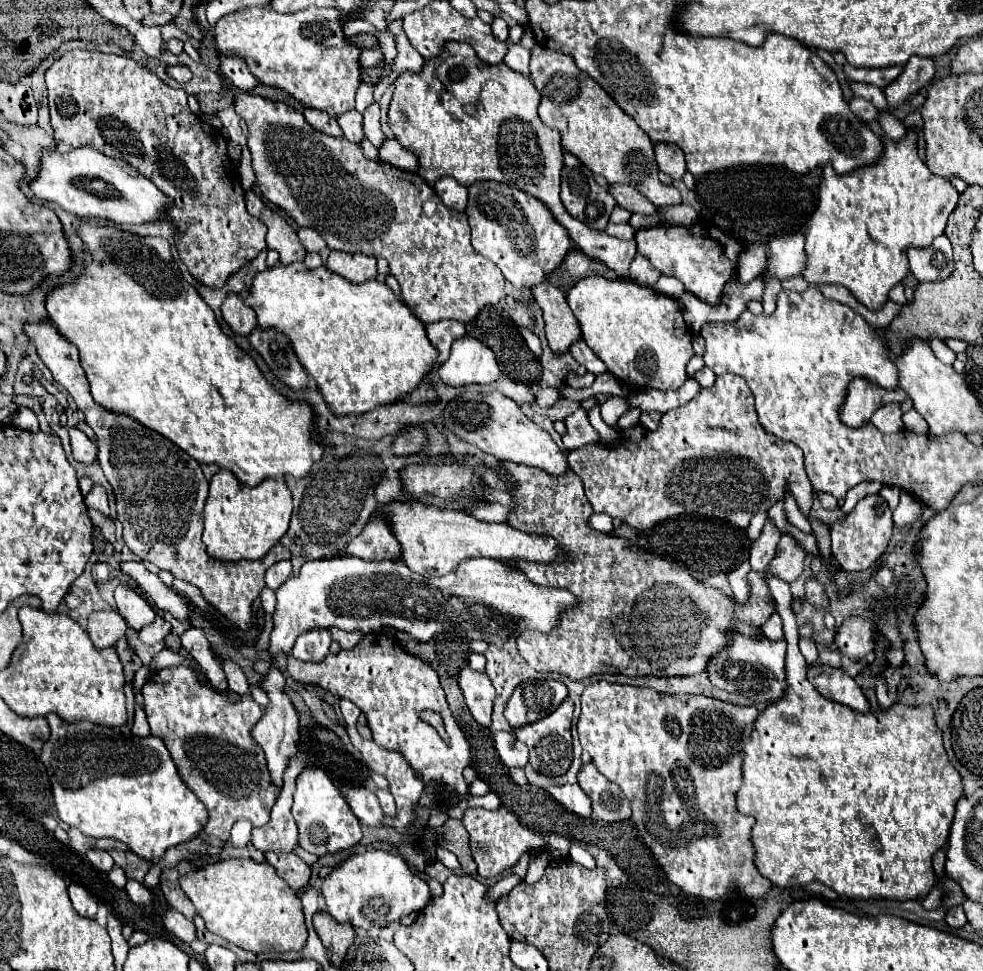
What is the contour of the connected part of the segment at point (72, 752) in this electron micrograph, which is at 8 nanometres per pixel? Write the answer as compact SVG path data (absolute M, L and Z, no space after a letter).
M47 714L47 722L51 726L51 736L47 740L47 744L43 746L43 752L41 752L41 762L45 764L47 768L47 774L49 774L49 780L51 780L51 788L53 788L53 800L55 800L55 808L57 808L57 814L63 822L67 822L69 826L75 826L79 828L85 836L91 836L91 838L115 838L115 840L121 840L125 842L137 856L145 858L145 860L159 860L171 846L177 846L177 844L183 844L183 842L189 842L193 840L207 824L209 816L207 816L207 810L203 808L203 804L199 802L199 798L193 794L193 790L183 782L183 778L179 776L179 770L175 766L175 762L171 760L169 756L169 750L165 748L163 740L155 738L155 736L145 736L145 738L135 738L129 728L107 728L107 726L97 726L97 724L91 724L91 722L75 722L75 724L69 724L65 722L63 718L59 718L57 714Z

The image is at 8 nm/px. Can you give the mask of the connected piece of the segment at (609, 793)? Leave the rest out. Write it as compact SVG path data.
M583 764L579 770L579 786L593 802L593 814L603 822L621 822L631 816L629 800L621 788L607 780L593 764Z

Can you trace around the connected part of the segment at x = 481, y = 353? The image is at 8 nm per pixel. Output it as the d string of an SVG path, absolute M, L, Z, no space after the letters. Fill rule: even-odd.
M463 336L453 342L451 356L437 370L439 378L449 386L491 384L503 372L497 364L495 352L473 336Z

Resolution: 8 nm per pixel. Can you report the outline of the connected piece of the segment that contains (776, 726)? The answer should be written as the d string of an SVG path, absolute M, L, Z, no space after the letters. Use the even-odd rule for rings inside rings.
M777 606L777 610L779 610L779 616L783 620L783 632L785 632L787 642L785 670L789 676L789 686L777 702L771 702L761 712L761 716L755 724L755 732L751 734L751 740L745 746L745 756L743 756L743 786L737 792L737 810L741 814L753 816L757 820L755 828L753 828L753 844L757 848L755 864L757 864L759 872L767 880L771 880L775 886L783 886L783 888L791 888L795 884L805 886L813 880L819 880L825 886L833 888L837 894L847 896L847 898L855 898L855 900L925 898L937 882L935 872L933 872L933 856L949 844L949 828L953 822L955 804L963 796L963 778L947 760L947 752L945 752L943 740L941 740L941 730L935 724L933 708L929 708L927 704L925 706L893 704L891 708L881 710L881 712L861 714L861 712L855 712L855 710L841 706L837 702L823 700L823 696L819 696L819 692L815 692L813 684L809 684L805 678L805 664L803 664L803 656L799 652L799 633L795 614L791 612L791 608L783 608L783 606Z

